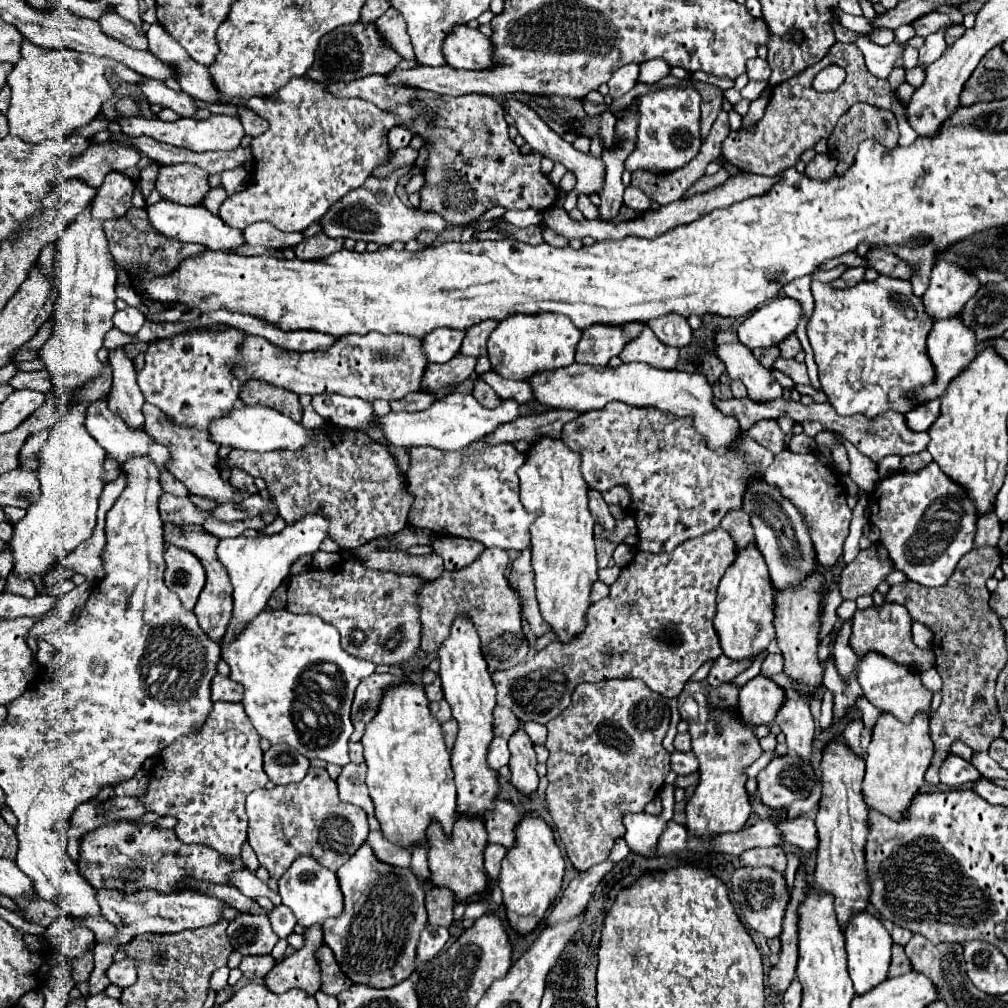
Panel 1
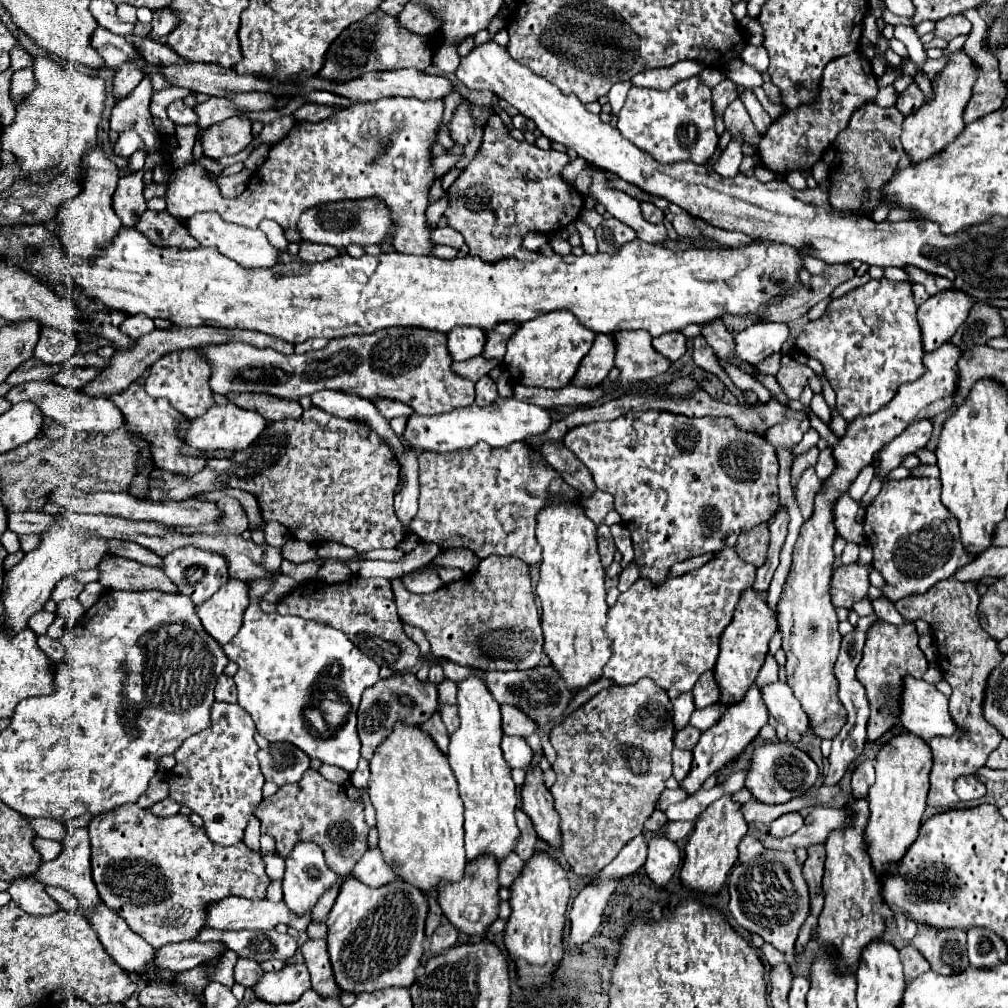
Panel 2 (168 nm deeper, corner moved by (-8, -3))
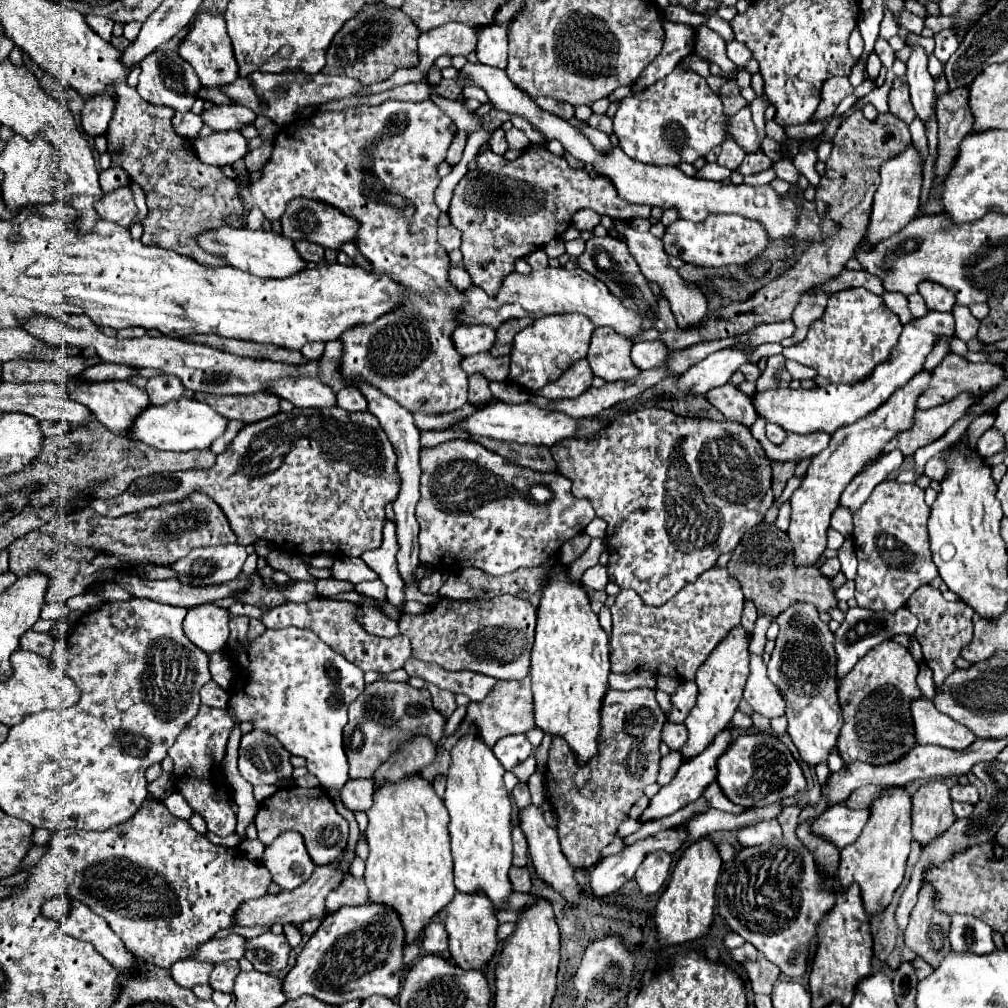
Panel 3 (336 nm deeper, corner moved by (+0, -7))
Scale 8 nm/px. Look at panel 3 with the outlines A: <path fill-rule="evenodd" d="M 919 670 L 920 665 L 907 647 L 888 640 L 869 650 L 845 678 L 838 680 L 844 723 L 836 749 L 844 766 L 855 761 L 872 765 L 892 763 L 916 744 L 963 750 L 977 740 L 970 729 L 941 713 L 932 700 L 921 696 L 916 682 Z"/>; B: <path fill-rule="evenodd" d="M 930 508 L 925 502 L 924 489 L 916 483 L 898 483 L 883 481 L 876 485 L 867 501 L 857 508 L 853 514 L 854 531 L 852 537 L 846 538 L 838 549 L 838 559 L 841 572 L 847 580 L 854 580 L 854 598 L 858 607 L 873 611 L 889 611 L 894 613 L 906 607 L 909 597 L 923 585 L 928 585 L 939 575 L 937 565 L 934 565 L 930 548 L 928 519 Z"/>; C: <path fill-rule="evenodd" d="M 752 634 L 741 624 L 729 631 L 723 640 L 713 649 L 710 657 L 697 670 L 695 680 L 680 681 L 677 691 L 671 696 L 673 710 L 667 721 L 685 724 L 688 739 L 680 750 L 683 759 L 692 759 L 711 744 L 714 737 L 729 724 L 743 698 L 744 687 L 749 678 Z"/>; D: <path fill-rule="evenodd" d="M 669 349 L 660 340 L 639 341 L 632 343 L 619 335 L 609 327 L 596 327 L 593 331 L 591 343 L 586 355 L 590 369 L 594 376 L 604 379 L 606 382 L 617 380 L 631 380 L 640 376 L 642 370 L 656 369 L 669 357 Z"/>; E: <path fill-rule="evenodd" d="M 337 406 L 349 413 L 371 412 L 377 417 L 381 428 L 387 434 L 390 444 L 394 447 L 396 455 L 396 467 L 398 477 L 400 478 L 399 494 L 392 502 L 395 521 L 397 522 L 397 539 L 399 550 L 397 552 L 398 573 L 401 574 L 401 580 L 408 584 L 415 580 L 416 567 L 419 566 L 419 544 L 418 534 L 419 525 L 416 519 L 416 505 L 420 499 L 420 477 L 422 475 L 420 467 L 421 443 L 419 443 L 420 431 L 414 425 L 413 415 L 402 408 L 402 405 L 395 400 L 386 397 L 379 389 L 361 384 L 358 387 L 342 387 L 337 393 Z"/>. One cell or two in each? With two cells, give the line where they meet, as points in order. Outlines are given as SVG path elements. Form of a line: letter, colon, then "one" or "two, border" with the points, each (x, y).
A: two, border (921, 696), (915, 698), (909, 704), (916, 743)
B: two, border (852, 537), (851, 540), (857, 559), (854, 579)
C: two, border (694, 680), (698, 689), (696, 702), (688, 712), (684, 723)
D: two, border (634, 343), (629, 350), (629, 356), (632, 362), (642, 369)
E: two, border (358, 387), (358, 390), (367, 401), (369, 411)

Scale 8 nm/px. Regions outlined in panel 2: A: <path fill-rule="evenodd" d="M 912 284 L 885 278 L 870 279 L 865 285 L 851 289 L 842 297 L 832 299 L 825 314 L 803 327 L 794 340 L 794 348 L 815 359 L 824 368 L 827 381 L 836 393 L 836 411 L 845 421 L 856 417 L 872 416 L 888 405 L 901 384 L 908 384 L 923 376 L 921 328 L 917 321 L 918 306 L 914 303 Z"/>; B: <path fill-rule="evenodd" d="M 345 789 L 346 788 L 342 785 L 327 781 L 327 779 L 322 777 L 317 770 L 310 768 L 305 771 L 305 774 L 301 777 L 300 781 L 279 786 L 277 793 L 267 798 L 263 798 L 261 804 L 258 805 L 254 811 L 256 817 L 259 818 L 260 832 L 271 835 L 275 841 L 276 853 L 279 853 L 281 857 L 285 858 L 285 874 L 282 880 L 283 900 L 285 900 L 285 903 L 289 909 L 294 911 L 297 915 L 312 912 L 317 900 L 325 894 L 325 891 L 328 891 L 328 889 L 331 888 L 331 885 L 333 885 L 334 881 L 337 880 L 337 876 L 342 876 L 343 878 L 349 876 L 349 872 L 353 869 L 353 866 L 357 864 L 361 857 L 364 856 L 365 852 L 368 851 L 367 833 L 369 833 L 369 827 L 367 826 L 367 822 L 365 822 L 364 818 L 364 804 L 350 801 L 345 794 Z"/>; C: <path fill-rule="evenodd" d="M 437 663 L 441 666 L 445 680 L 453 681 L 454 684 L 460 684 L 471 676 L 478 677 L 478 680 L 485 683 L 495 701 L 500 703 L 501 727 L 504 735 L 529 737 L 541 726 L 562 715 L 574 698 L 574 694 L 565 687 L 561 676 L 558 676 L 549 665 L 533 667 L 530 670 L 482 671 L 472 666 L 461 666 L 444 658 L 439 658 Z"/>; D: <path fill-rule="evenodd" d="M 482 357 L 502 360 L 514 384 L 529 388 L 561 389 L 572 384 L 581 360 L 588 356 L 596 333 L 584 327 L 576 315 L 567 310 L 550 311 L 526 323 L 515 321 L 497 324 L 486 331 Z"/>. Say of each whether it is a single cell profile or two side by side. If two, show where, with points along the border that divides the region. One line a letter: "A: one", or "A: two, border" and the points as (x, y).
A: one
B: two, border (286, 857), (299, 840), (311, 840), (322, 850), (326, 864), (338, 875)
C: two, border (500, 704), (513, 704), (520, 708), (539, 728)
D: two, border (520, 324), (508, 339), (502, 360)

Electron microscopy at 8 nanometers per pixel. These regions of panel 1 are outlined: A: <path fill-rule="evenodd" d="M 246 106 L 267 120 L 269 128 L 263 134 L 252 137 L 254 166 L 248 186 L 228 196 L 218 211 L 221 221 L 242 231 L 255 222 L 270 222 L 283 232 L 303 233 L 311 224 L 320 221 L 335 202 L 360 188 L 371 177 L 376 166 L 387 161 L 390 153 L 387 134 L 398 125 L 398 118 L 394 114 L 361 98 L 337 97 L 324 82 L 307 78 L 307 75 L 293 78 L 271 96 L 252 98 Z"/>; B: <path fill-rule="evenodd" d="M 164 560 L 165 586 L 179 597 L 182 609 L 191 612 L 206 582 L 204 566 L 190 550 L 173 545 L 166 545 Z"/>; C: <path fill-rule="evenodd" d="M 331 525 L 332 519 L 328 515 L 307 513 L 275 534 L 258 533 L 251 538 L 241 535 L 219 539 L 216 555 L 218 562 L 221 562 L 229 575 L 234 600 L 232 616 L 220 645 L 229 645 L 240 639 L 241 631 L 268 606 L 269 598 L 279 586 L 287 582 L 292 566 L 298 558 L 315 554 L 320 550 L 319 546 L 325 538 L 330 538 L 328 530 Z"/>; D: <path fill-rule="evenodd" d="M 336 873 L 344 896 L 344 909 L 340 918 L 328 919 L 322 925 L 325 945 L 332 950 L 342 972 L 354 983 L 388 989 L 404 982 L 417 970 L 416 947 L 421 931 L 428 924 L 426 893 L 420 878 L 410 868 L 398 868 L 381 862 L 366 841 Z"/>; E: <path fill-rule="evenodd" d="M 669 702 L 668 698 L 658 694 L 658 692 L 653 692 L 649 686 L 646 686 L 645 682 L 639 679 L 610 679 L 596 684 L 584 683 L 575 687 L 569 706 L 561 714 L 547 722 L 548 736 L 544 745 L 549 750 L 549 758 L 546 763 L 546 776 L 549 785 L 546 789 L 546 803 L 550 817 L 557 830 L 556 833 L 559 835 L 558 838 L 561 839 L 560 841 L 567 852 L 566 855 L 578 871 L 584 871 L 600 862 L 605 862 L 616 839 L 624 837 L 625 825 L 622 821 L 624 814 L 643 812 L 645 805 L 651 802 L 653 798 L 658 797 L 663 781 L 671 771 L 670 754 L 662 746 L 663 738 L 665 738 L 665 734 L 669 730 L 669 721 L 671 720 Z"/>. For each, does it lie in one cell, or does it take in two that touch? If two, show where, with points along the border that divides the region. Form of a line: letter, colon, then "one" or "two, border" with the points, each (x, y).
A: one
B: one
C: one
D: one
E: one

